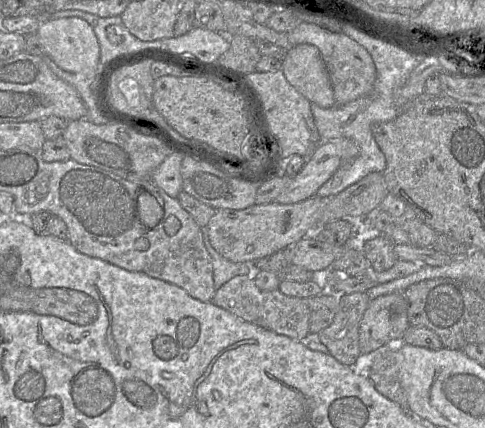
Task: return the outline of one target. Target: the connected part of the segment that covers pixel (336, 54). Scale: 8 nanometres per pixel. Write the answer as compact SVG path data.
M303 22L287 34L291 46L310 44L319 50L330 77L335 106L343 106L371 93L376 68L370 54L357 42L344 34L332 33L315 24Z

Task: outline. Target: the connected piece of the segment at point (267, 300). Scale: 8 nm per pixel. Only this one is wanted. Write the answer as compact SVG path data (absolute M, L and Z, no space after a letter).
M253 275L233 277L215 291L211 302L247 322L298 341L309 334L310 310L306 299L286 296L278 289L261 290L256 286Z

